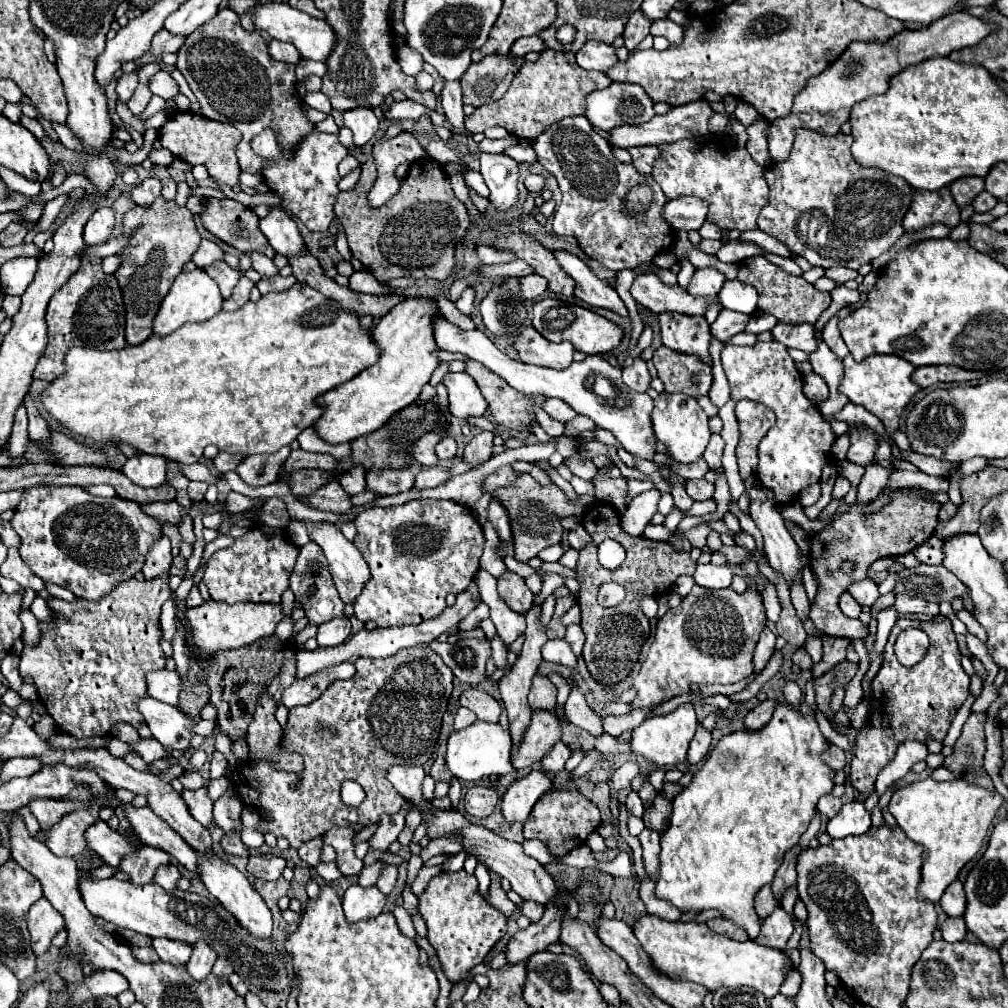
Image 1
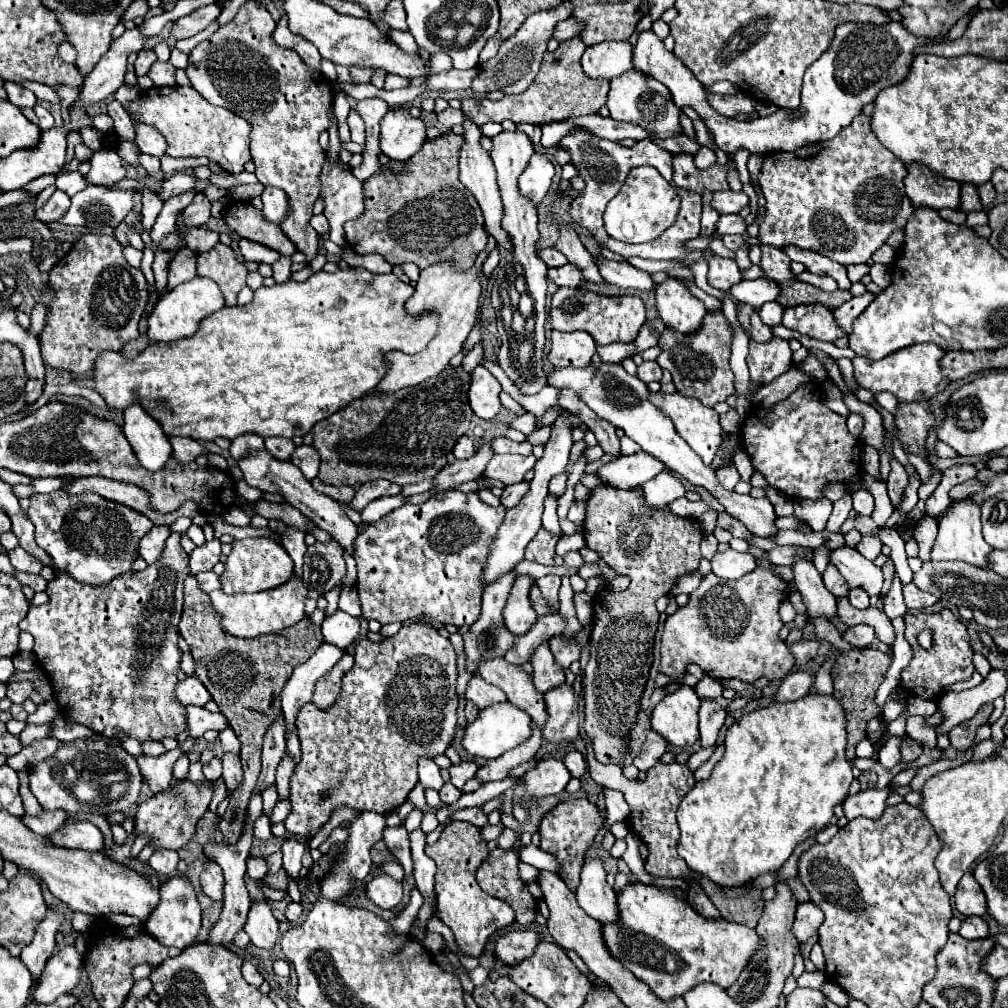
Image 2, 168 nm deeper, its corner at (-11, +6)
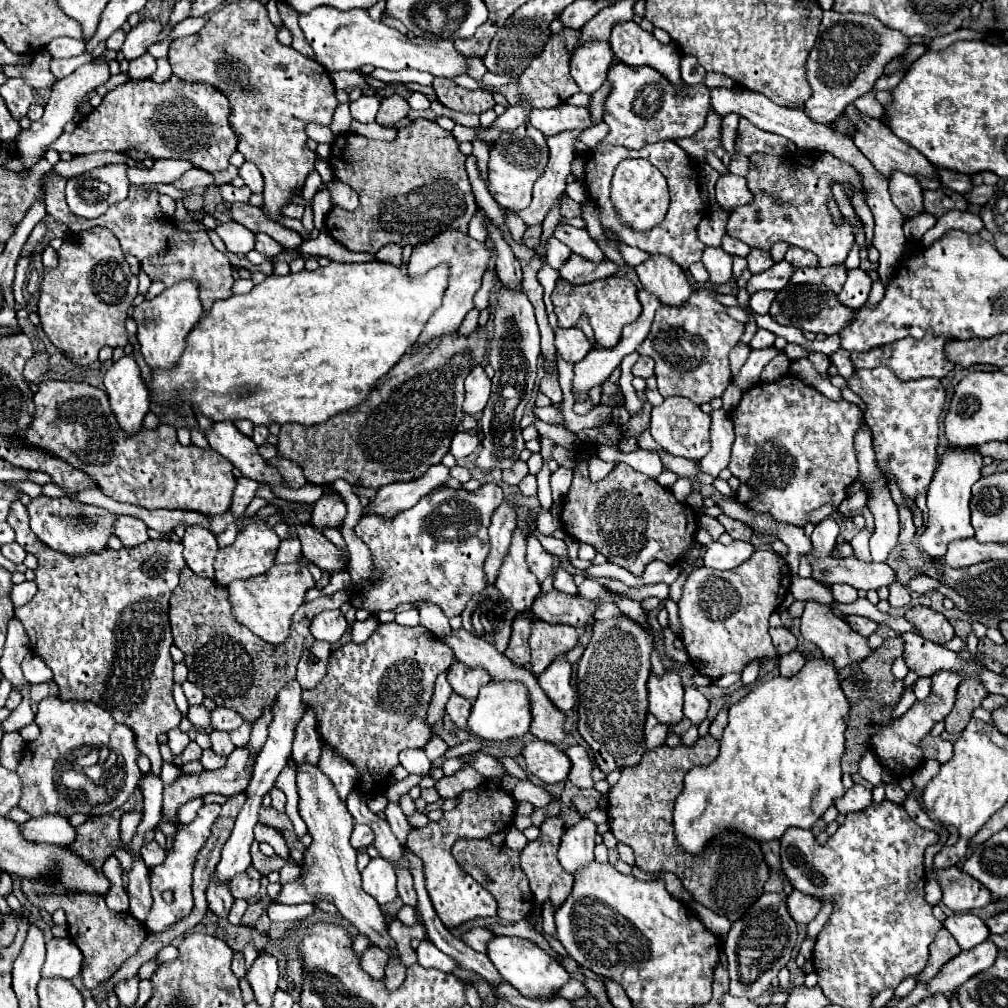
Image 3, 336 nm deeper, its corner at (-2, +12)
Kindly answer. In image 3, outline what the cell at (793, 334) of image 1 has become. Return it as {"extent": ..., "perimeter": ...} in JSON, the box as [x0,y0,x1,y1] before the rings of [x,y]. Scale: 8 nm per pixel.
{"extent":[769,284,853,336],"perimeter":[[[789,284],[783,290],[779,290],[771,304],[769,314],[777,324],[797,326],[799,330],[809,330],[815,334],[823,332],[827,336],[839,334],[841,328],[845,328],[845,324],[849,324],[849,320],[853,320],[853,308],[845,308],[837,300],[835,292],[827,292],[813,284]]]}

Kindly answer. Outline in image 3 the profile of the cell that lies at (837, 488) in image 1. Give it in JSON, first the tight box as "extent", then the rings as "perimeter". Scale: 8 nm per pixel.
{"extent":[809,518,839,558],"perimeter":[[[825,518],[819,524],[815,524],[815,530],[811,534],[813,552],[809,556],[813,558],[829,556],[837,544],[837,536],[839,536],[839,526],[833,518]]]}

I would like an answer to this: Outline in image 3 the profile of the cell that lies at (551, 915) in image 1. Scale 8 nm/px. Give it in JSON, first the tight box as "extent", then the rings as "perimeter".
{"extent":[461,928,493,952],"perimeter":[[[471,928],[469,932],[465,932],[465,934],[461,936],[461,940],[463,940],[469,948],[473,948],[475,952],[485,952],[485,946],[487,946],[489,938],[493,938],[493,934],[491,934],[489,930],[485,930],[485,928]]]}

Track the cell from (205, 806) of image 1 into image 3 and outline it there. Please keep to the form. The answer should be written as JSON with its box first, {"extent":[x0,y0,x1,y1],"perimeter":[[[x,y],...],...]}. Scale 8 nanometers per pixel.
{"extent":[169,728,189,756],"perimeter":[[[173,728],[171,732],[169,732],[169,748],[171,748],[171,752],[173,752],[173,756],[179,756],[183,750],[185,750],[185,746],[189,744],[189,736],[185,734],[185,732],[181,732],[179,728]]]}

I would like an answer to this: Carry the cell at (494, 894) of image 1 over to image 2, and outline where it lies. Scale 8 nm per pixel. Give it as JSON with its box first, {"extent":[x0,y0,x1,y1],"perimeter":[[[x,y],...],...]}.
{"extent":[476,848,536,924],"perimeter":[[[494,848],[478,868],[476,880],[486,894],[512,906],[516,912],[516,922],[532,924],[536,914],[536,900],[526,890],[526,884],[518,878],[518,864],[520,858],[514,850]]]}

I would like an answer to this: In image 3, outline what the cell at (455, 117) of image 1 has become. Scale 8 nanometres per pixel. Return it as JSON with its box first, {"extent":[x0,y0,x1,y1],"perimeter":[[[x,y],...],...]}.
{"extent":[489,222,523,288],"perimeter":[[[489,222],[489,238],[495,246],[495,270],[505,288],[519,288],[523,280],[523,272],[519,262],[515,260],[509,244],[503,240],[503,234]]]}

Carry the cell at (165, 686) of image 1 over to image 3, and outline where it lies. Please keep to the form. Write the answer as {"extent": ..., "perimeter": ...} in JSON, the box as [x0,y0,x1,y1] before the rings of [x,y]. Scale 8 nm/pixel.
{"extent":[181,682,205,704],"perimeter":[[[183,682],[181,686],[183,686],[183,692],[185,692],[189,704],[201,704],[201,702],[203,702],[205,696],[203,696],[203,692],[201,692],[195,684],[191,684],[191,682]]]}

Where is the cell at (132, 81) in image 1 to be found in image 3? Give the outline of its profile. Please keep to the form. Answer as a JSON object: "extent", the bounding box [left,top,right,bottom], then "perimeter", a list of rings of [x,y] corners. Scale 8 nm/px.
{"extent":[121,18,165,60],"perimeter":[[[159,18],[141,20],[135,28],[131,28],[131,32],[127,34],[127,38],[123,42],[121,52],[125,54],[125,58],[133,60],[133,58],[139,58],[141,54],[145,54],[147,48],[157,42],[157,38],[163,32],[163,28],[165,26],[161,24]]]}

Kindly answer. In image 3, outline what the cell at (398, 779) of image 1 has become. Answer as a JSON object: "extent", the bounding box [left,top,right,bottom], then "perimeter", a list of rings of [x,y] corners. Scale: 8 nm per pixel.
{"extent":[399,748,431,774],"perimeter":[[[421,748],[401,752],[399,762],[409,774],[427,774],[429,768],[431,768],[431,762],[429,762],[429,758],[425,756],[425,752]]]}

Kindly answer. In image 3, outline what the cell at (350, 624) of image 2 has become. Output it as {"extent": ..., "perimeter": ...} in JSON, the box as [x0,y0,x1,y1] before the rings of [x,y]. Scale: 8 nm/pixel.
{"extent":[311,610,347,644],"perimeter":[[[325,610],[319,616],[313,618],[311,634],[315,640],[323,640],[329,644],[335,644],[341,640],[341,636],[347,632],[347,622],[341,610]]]}

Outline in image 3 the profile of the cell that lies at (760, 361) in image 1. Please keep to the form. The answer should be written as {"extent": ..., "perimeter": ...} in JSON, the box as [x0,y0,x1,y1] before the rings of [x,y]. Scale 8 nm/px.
{"extent":[729,378,863,528],"perimeter":[[[779,378],[771,384],[757,384],[743,392],[739,406],[731,412],[735,424],[735,442],[731,450],[729,470],[741,484],[749,484],[757,496],[745,502],[749,508],[761,514],[773,516],[781,524],[793,524],[803,528],[809,522],[809,514],[825,504],[839,506],[847,496],[847,486],[857,480],[857,456],[853,448],[853,436],[861,424],[863,412],[857,404],[847,400],[829,400],[815,388],[803,384],[799,378]]]}

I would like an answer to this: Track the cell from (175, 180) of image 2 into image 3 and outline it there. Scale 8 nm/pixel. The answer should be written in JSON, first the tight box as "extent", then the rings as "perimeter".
{"extent":[173,168,213,190],"perimeter":[[[191,168],[189,172],[185,172],[177,182],[173,182],[173,186],[177,188],[183,188],[183,190],[189,190],[189,188],[195,188],[195,186],[213,186],[213,176],[207,174],[205,170],[197,170],[197,168]]]}

